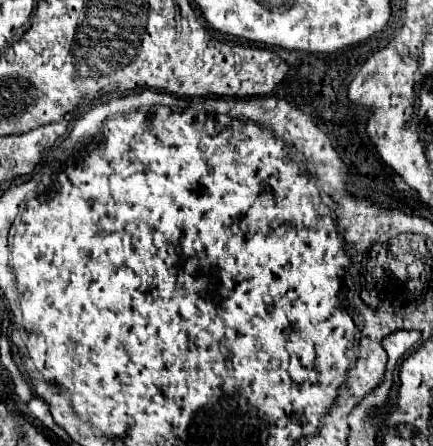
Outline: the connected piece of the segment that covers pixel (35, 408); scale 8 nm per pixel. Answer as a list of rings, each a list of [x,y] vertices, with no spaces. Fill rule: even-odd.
[[[31,398],[31,402],[27,404],[27,408],[29,408],[29,412],[37,418],[37,420],[41,420],[41,422],[45,422],[43,418],[51,418],[51,414],[49,414],[49,406],[47,406],[47,402],[45,400],[41,400],[41,398]]]

